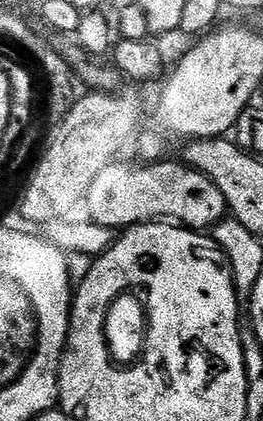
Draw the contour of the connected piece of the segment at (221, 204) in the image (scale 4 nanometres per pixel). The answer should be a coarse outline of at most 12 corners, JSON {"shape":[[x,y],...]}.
{"shape":[[114,162],[88,219],[209,230],[225,199],[184,162]]}

